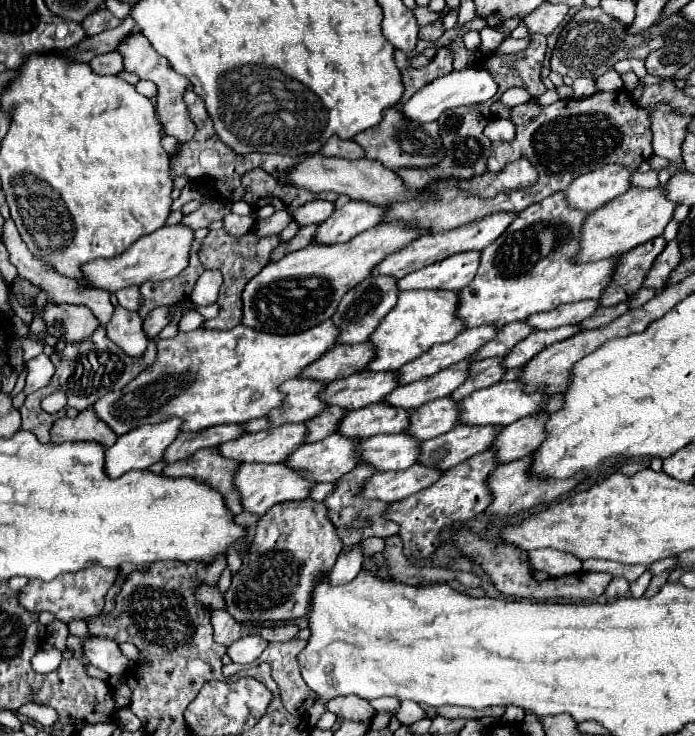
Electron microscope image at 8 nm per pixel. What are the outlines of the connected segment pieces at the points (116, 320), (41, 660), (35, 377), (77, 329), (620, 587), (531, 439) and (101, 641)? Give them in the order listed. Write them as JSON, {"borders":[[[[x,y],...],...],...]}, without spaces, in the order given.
{"borders":[[[[116,306],[110,322],[106,324],[106,332],[108,338],[118,344],[128,356],[140,356],[146,350],[148,338],[142,330],[142,318],[138,312]]],[[[43,643],[32,658],[31,666],[34,671],[46,674],[56,670],[61,661],[62,652],[48,643]]],[[[40,354],[32,360],[26,362],[28,368],[28,376],[26,376],[26,386],[24,386],[24,394],[32,394],[44,386],[48,386],[50,376],[54,374],[54,366],[50,362],[50,358],[46,354]]],[[[46,302],[42,318],[48,334],[58,336],[64,342],[86,340],[98,326],[98,320],[94,318],[88,306],[76,306],[76,304]]],[[[616,576],[606,588],[608,598],[620,598],[620,596],[626,596],[626,594],[628,594],[628,580],[624,576]]],[[[548,414],[544,416],[530,416],[504,426],[492,440],[492,450],[498,458],[498,464],[506,464],[512,460],[520,460],[532,454],[540,442],[544,440],[544,424]]],[[[92,636],[84,644],[84,652],[90,664],[104,670],[108,676],[122,676],[130,668],[130,660],[120,652],[114,640]]]]}

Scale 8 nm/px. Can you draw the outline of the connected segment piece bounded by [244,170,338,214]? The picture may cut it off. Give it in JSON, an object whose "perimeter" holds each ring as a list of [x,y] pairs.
{"perimeter":[[[252,170],[244,176],[244,186],[246,186],[246,196],[244,200],[252,206],[252,202],[256,206],[260,204],[272,204],[276,210],[286,210],[286,212],[294,212],[296,208],[300,208],[302,204],[316,200],[316,198],[324,198],[334,202],[338,198],[338,194],[334,192],[320,192],[314,194],[310,190],[304,188],[294,188],[294,186],[278,186],[278,182],[266,174],[264,170]]]}

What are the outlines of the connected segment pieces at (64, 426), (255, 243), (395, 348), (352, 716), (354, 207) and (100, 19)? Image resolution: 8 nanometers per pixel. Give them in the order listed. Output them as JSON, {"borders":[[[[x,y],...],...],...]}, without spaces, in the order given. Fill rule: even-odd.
{"borders":[[[[86,408],[78,418],[60,418],[50,430],[50,444],[62,442],[96,442],[104,448],[110,448],[116,442],[116,434],[96,416],[94,410]]],[[[210,230],[208,236],[202,240],[202,246],[198,250],[198,258],[204,264],[206,270],[220,270],[224,276],[224,284],[220,288],[218,294],[218,306],[220,306],[220,314],[214,320],[204,320],[204,328],[214,328],[214,330],[228,330],[240,324],[242,320],[242,288],[248,284],[250,278],[254,278],[266,264],[268,264],[268,256],[270,252],[280,244],[278,236],[270,236],[270,238],[256,238],[246,234],[242,238],[234,238],[230,234],[226,234],[224,230]]],[[[410,290],[400,292],[396,306],[386,314],[378,328],[370,336],[370,344],[376,350],[374,360],[364,370],[398,370],[398,366],[418,358],[434,344],[450,342],[464,324],[456,318],[458,292],[448,290]]],[[[342,696],[328,702],[328,710],[346,718],[346,720],[370,720],[374,716],[374,708],[368,700],[358,696]]],[[[348,202],[340,210],[334,210],[328,220],[324,220],[314,236],[316,244],[338,244],[348,242],[356,234],[378,226],[384,216],[384,208],[370,206],[368,202]]],[[[100,8],[100,10],[92,12],[92,14],[82,22],[82,26],[84,26],[84,30],[86,30],[88,36],[94,36],[94,34],[100,34],[100,32],[104,32],[104,30],[116,28],[118,24],[120,24],[120,20],[118,20],[114,14],[110,14],[106,8]]]]}

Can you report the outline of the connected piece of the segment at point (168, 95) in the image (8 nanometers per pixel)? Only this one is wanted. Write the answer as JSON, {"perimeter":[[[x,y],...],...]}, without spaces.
{"perimeter":[[[134,34],[134,36],[126,38],[126,40],[118,46],[118,52],[124,56],[124,68],[126,68],[128,72],[134,72],[134,74],[138,74],[142,80],[150,80],[150,82],[154,82],[154,84],[158,86],[156,110],[158,110],[158,118],[160,118],[160,122],[162,122],[162,126],[164,126],[164,132],[170,134],[170,136],[174,136],[174,138],[180,140],[180,142],[190,140],[190,138],[194,136],[194,128],[196,128],[196,126],[194,126],[194,122],[190,120],[188,108],[186,108],[186,104],[184,104],[184,100],[182,100],[182,94],[184,94],[184,90],[186,90],[186,86],[188,86],[188,78],[186,78],[186,76],[178,76],[178,74],[174,72],[174,68],[166,62],[166,58],[160,56],[160,54],[152,48],[152,44],[146,40],[146,36],[142,36],[142,34]]]}

